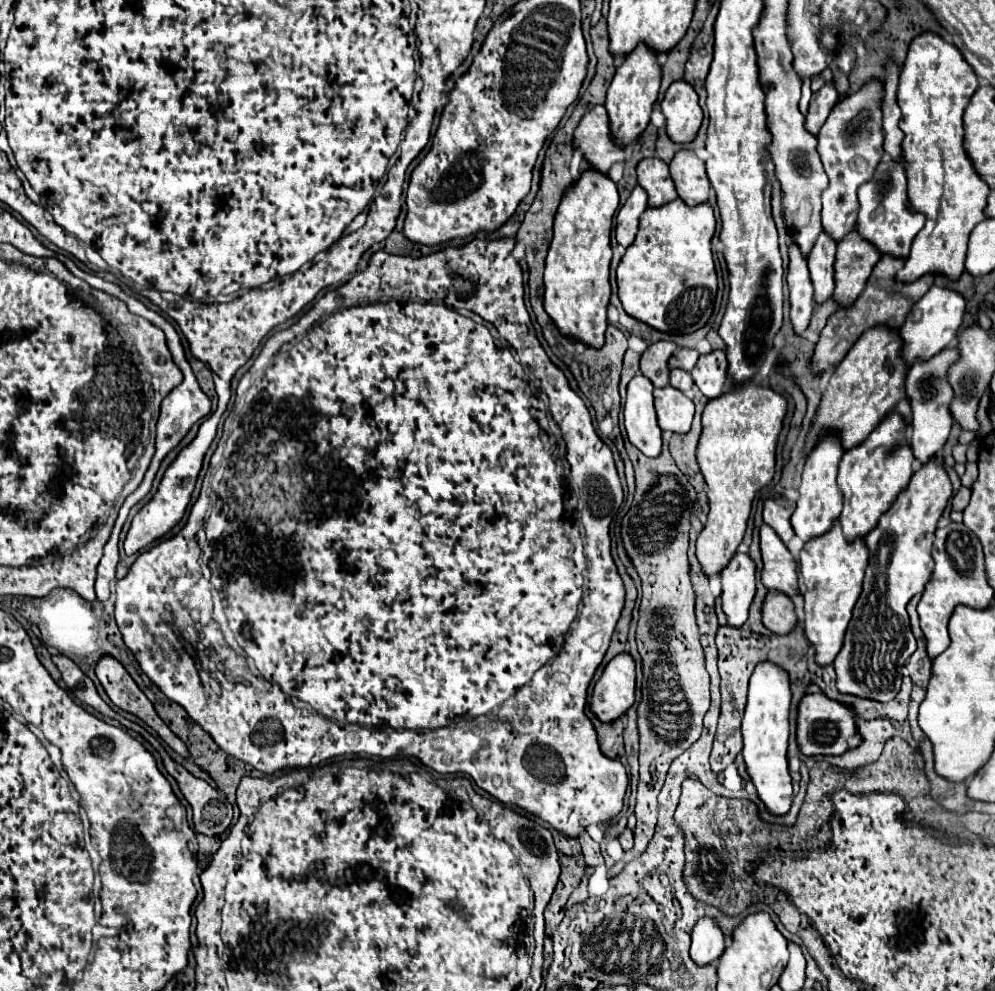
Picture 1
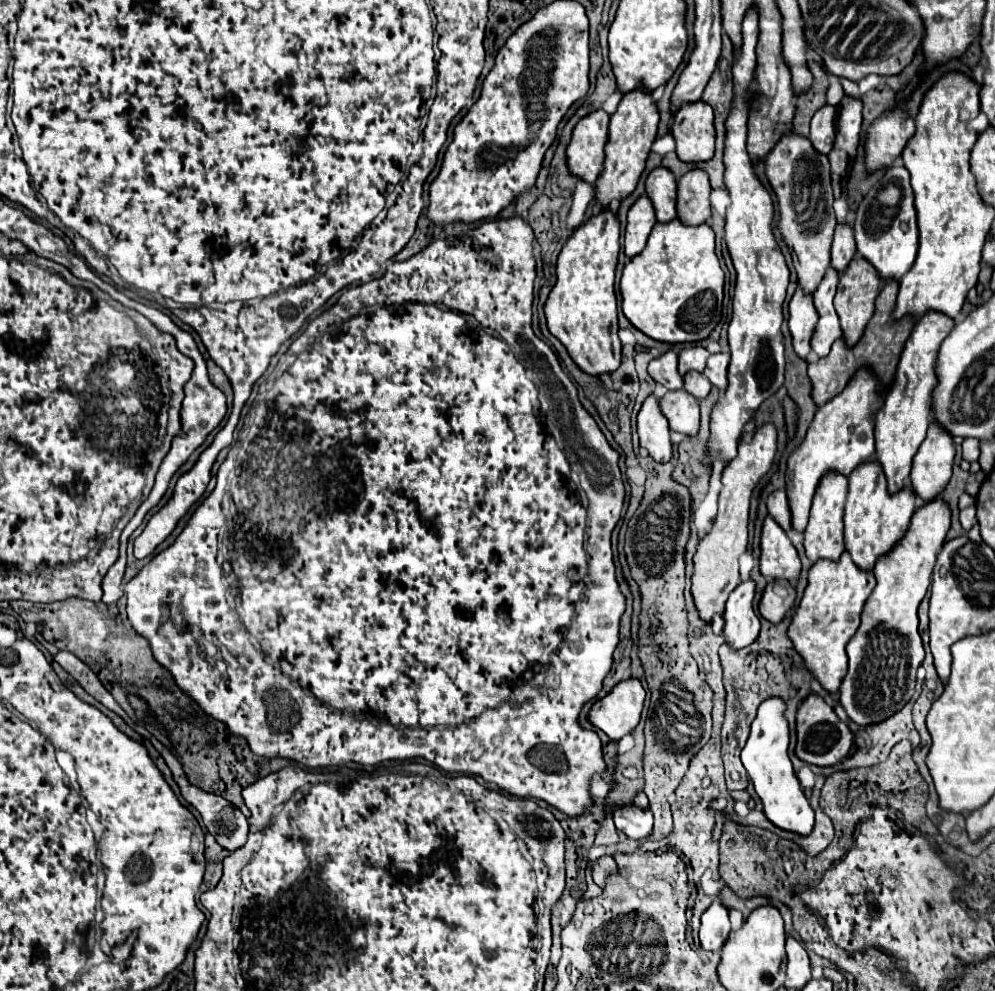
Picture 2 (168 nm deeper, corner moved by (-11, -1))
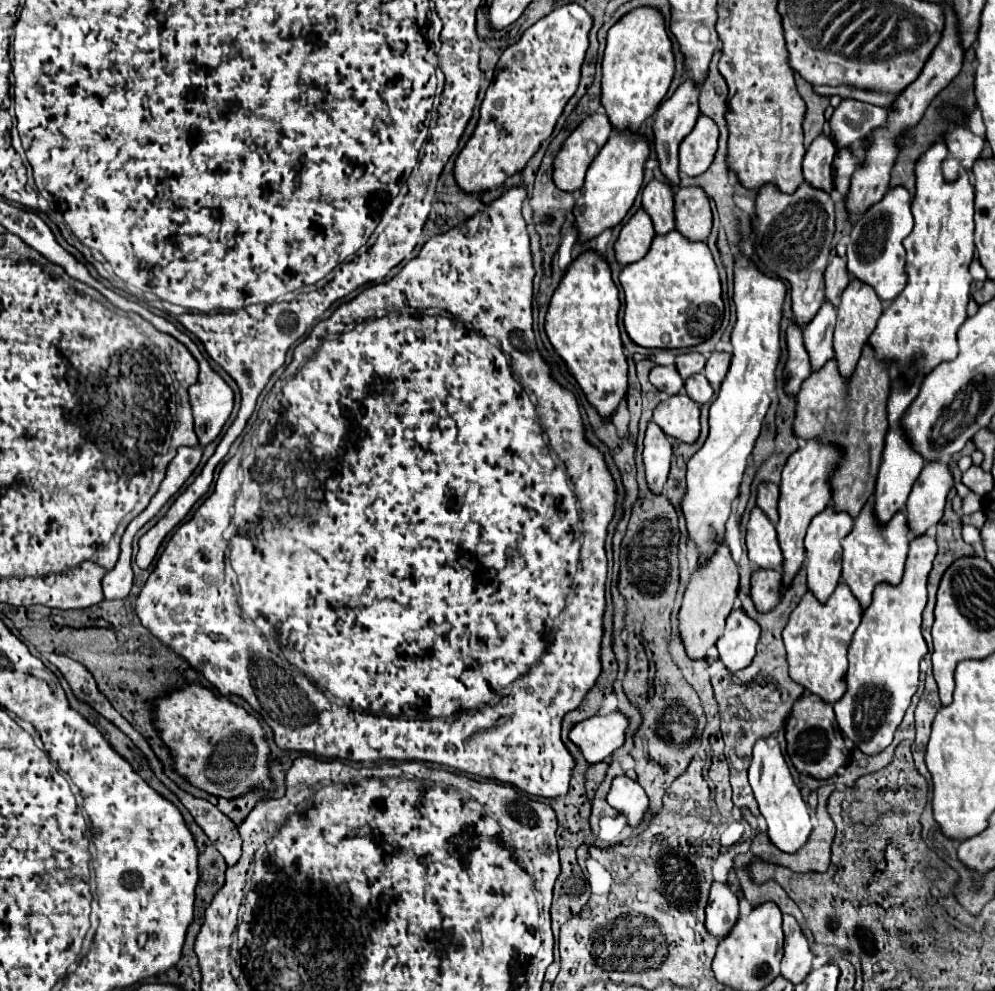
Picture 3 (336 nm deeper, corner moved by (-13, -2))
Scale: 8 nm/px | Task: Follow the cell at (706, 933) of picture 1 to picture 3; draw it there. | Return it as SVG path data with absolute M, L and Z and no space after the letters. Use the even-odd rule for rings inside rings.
M712 883L708 907L706 907L706 927L722 939L738 919L738 895L726 883Z

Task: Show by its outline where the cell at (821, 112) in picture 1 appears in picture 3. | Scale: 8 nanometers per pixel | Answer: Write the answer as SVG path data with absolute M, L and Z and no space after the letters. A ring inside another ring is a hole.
M820 135L814 139L814 143L808 147L804 155L804 181L820 191L832 193L834 181L832 181L832 159L836 155L836 147L830 137Z

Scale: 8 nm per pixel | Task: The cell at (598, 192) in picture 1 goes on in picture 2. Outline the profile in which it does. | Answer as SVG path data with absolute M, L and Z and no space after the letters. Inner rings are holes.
M610 208L582 222L566 240L556 262L556 284L546 300L548 330L566 346L572 360L588 374L600 376L620 366L618 308L614 294L614 270L620 252L620 220Z

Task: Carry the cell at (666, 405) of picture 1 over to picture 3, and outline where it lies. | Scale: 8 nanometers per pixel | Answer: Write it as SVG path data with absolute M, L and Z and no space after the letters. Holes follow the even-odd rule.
M678 393L654 409L654 423L668 437L694 443L700 435L700 407L688 395Z

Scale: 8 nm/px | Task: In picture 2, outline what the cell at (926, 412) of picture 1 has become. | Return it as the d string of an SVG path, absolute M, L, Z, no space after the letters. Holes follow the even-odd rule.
M930 422L926 440L918 448L910 472L910 482L914 492L926 502L942 494L950 476L954 462L954 440L950 432L940 426L940 422Z

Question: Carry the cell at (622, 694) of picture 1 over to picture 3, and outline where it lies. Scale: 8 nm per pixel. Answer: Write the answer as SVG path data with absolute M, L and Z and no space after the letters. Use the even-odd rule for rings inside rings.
M612 711L606 717L590 717L572 727L568 739L582 751L588 765L608 759L624 743L626 717Z

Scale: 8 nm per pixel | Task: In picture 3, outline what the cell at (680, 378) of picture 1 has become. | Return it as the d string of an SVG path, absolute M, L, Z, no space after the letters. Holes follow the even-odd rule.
M704 373L688 377L688 379L684 381L684 389L686 389L688 397L690 397L690 399L694 399L696 403L700 403L700 405L708 403L708 401L712 399L712 395L714 395L714 389L710 387L708 379L704 377Z

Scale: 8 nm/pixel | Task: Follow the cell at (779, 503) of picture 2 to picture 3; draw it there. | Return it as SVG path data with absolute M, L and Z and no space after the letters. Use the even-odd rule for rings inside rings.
M760 483L758 485L758 495L756 495L756 505L768 515L768 519L772 523L776 523L776 519L778 519L776 503L778 503L778 485L774 485L774 483Z

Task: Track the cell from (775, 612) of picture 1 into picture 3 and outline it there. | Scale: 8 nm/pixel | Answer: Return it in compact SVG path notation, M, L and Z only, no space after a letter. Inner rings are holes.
M756 569L750 581L750 597L760 613L774 609L780 601L780 571Z

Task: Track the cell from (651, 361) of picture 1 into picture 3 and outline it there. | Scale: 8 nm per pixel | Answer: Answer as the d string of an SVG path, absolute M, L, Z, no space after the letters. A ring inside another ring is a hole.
M668 365L668 367L654 367L650 371L650 383L658 389L658 391L664 391L666 395L678 395L684 391L684 381L682 377L678 375L676 367L674 365Z

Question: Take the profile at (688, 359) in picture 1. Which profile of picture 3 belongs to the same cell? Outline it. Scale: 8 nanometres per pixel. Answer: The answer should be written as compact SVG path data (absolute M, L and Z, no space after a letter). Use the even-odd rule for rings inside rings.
M682 353L676 357L676 369L682 379L702 373L704 365L706 365L706 357L702 353Z

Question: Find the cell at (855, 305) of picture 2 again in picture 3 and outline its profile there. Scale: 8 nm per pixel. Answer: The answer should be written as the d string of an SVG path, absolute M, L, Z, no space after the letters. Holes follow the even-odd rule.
M856 279L850 281L846 291L842 293L842 303L838 307L838 321L834 331L834 359L838 363L838 371L844 379L850 379L856 363L860 359L862 347L866 345L868 337L872 335L878 319L882 315L882 303L878 295L872 291L872 287L864 287L864 283L856 283Z

